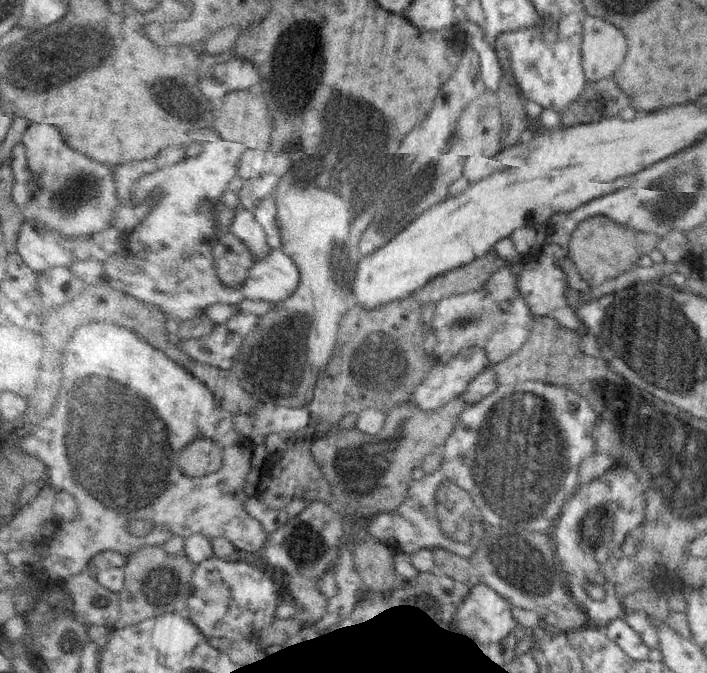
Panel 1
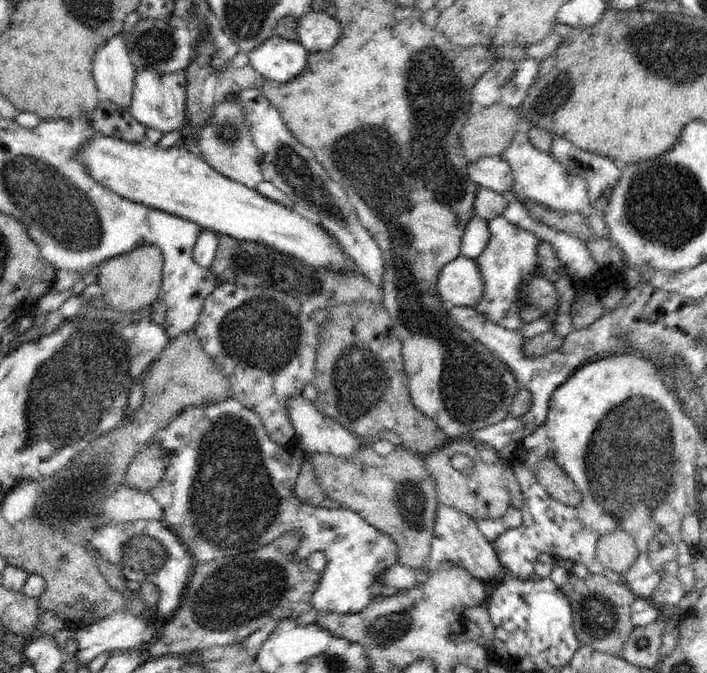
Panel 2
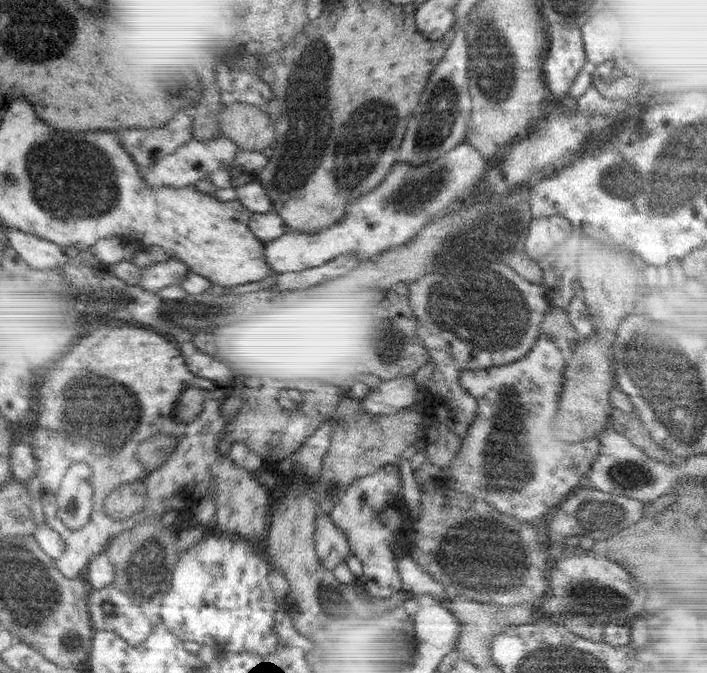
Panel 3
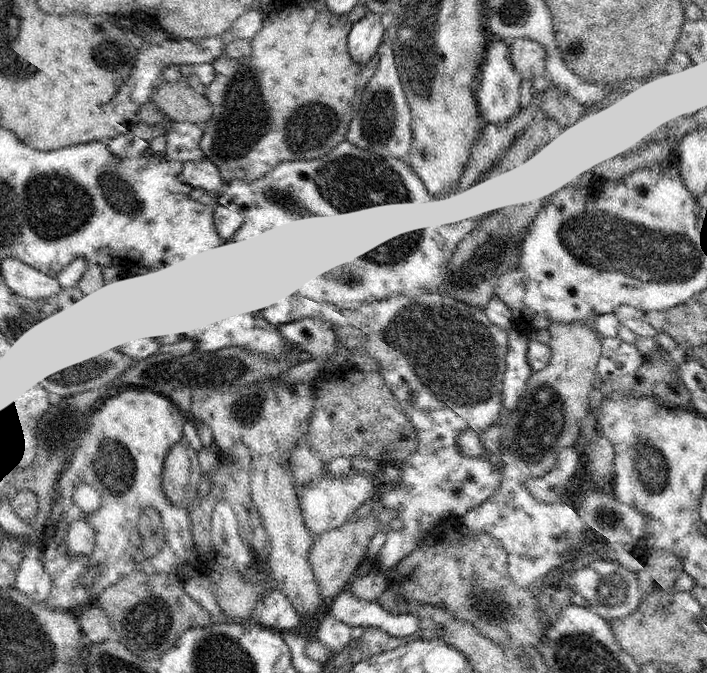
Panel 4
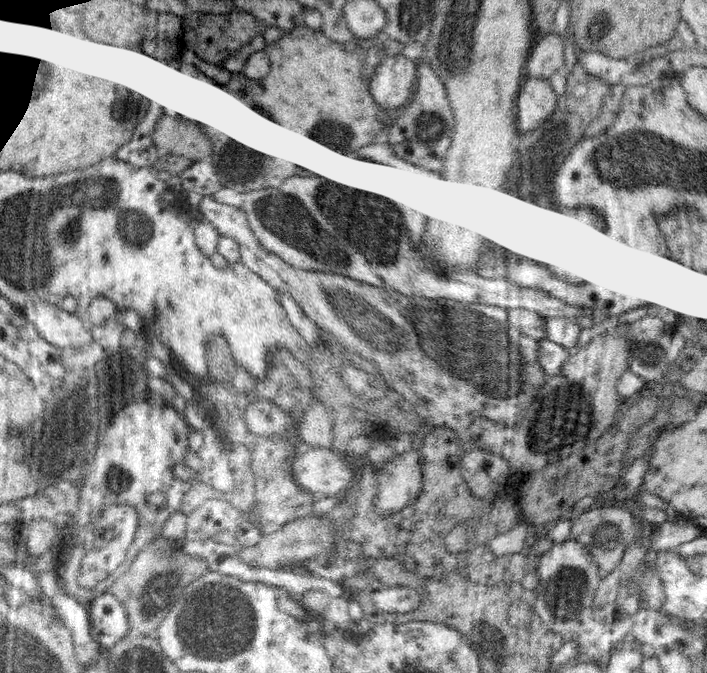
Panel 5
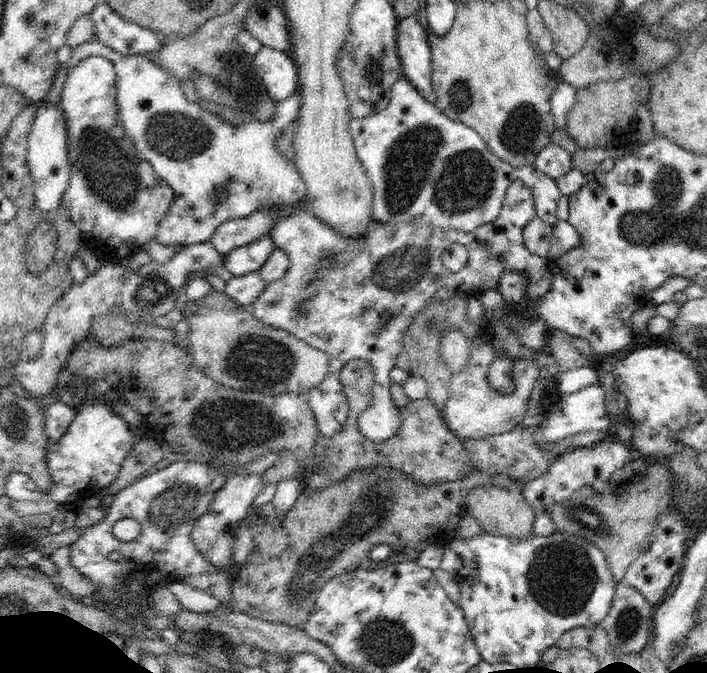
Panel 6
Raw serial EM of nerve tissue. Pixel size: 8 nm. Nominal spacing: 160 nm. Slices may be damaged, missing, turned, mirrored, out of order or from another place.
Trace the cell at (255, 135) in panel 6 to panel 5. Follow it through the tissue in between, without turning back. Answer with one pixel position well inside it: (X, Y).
(666, 149)

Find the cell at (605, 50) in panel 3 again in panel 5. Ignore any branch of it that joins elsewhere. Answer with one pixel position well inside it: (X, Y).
(546, 58)

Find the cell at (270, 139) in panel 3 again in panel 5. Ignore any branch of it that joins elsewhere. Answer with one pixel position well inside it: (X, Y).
(177, 138)

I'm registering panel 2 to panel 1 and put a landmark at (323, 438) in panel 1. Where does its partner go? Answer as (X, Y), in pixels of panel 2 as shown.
(429, 458)

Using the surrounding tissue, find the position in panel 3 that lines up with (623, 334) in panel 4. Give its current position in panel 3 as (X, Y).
(657, 291)

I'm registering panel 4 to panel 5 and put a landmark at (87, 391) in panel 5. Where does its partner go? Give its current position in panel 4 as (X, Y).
(98, 385)

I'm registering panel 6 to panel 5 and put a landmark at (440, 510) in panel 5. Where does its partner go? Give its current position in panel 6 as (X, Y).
(356, 444)

